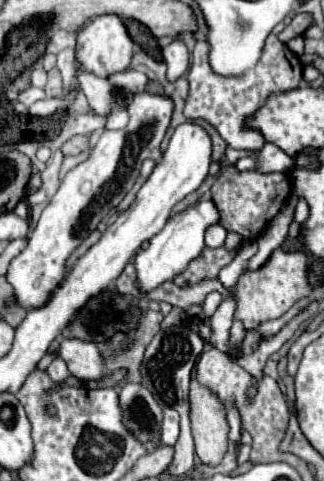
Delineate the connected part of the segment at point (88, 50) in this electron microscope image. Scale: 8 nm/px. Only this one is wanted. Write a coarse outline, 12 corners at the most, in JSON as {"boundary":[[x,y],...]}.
{"boundary":[[120,16],[78,32],[80,70],[108,78],[130,66],[134,42]]}

